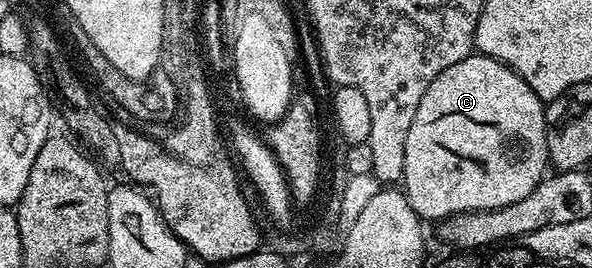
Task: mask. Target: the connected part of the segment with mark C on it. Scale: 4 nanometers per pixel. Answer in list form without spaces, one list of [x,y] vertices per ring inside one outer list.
[[[471,53],[468,57],[464,57],[464,61],[456,61],[456,65],[448,65],[448,69],[444,69],[444,73],[440,73],[440,77],[436,77],[436,81],[428,85],[428,93],[420,97],[420,109],[416,109],[412,129],[408,129],[408,145],[404,145],[404,173],[400,183],[419,219],[441,221],[465,211],[495,211],[504,205],[522,201],[524,197],[528,197],[528,193],[532,193],[532,189],[536,189],[538,183],[547,178],[549,161],[546,144],[546,109],[543,99],[536,97],[530,86],[508,65],[487,55]]]

